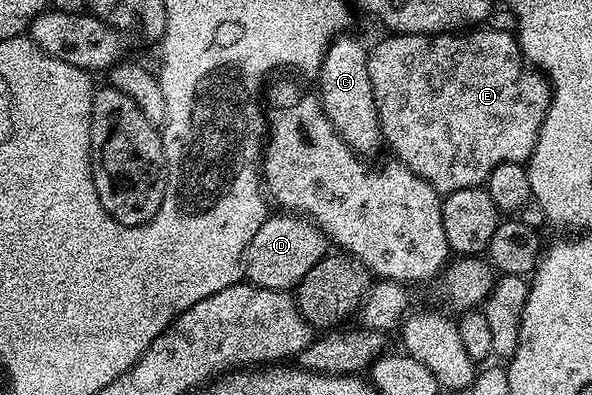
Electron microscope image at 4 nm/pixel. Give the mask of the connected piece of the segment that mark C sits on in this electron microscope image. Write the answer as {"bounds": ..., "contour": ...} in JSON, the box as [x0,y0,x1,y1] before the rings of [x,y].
{"bounds":[317,35,385,155],"contour":[[[340,35],[327,46],[327,54],[323,56],[323,62],[317,74],[319,89],[317,96],[319,104],[322,105],[325,115],[329,119],[331,126],[341,135],[341,139],[352,149],[354,153],[368,155],[375,153],[380,148],[384,148],[385,142],[383,132],[379,126],[379,116],[377,115],[377,103],[373,95],[373,81],[369,79],[369,67],[367,66],[368,46],[362,45],[355,37]]]}

